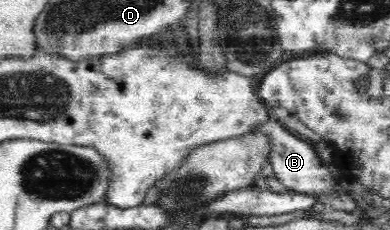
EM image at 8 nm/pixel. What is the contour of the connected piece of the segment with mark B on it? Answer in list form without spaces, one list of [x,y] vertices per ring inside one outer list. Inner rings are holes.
[[[270,116],[267,120],[255,123],[247,132],[251,136],[262,136],[266,138],[269,147],[267,159],[276,179],[289,191],[298,193],[321,193],[325,197],[326,208],[344,210],[351,212],[355,210],[356,202],[348,200],[348,198],[338,198],[330,194],[330,188],[336,181],[333,179],[331,172],[328,171],[327,165],[321,164],[319,156],[317,156],[313,144],[309,140],[305,140],[295,133],[285,129],[277,118]]]

